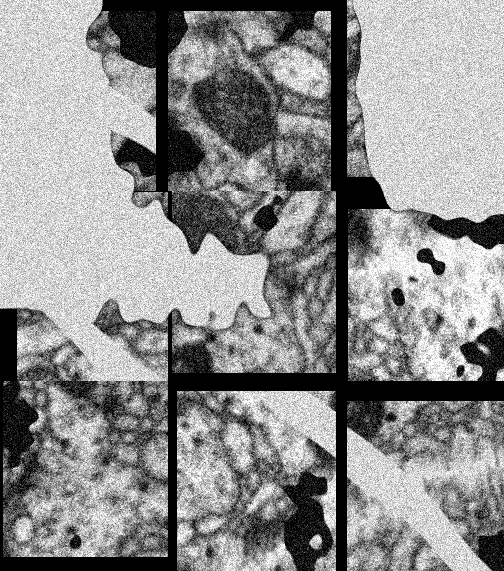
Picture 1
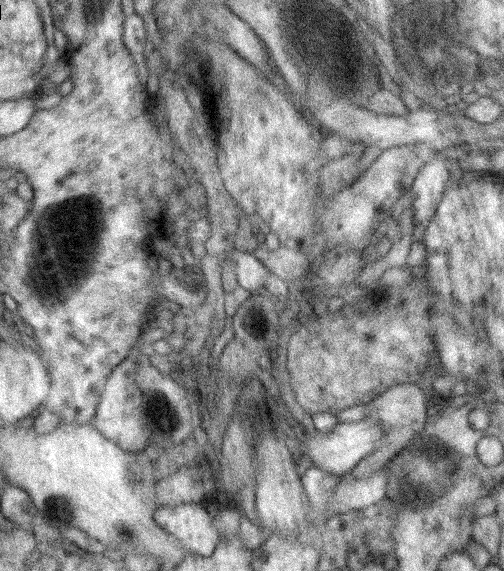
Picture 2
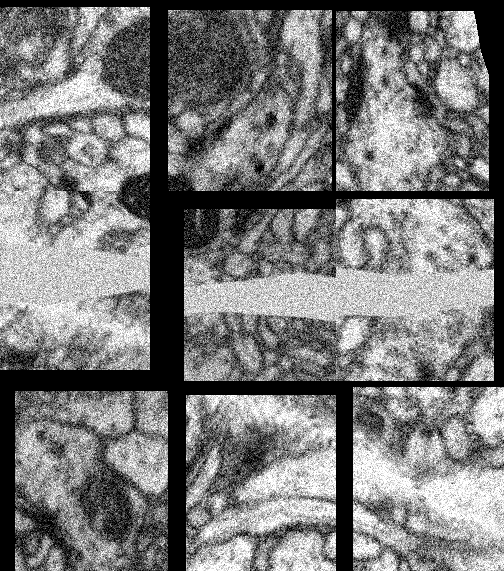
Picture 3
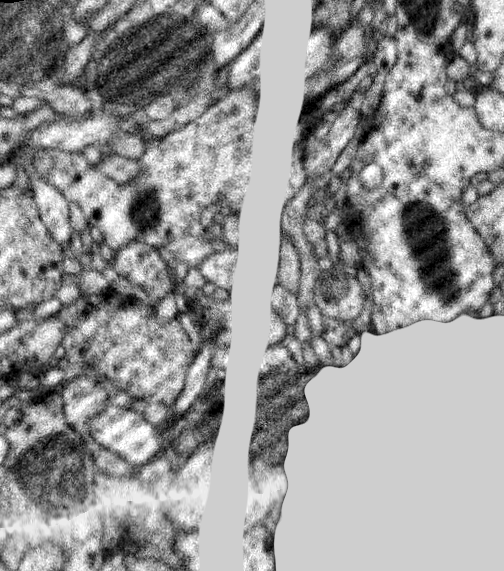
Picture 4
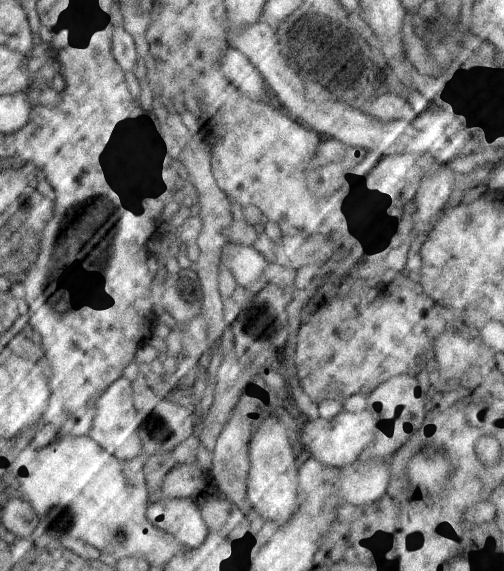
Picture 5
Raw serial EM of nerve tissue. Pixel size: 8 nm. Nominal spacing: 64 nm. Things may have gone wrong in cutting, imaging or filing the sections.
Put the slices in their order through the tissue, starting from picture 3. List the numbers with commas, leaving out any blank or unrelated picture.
3, 1, 4, 2, 5

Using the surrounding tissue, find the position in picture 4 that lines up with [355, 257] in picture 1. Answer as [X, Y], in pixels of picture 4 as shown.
[355, 251]

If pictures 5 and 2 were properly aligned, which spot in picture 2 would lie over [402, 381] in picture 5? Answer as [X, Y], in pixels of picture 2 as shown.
[402, 390]

